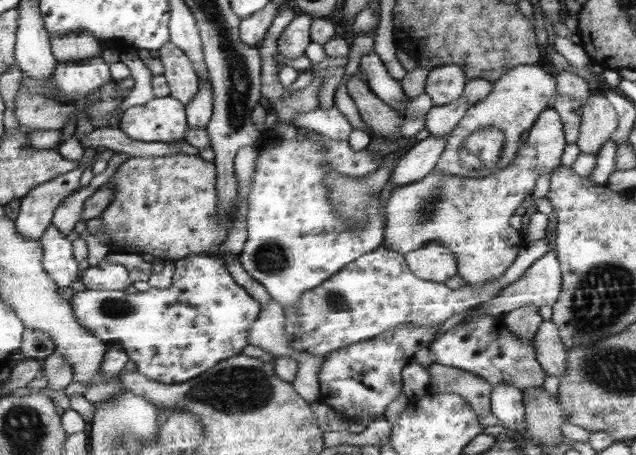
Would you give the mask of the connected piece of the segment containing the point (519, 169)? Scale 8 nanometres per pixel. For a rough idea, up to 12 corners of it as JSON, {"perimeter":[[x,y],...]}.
{"perimeter":[[544,108],[506,168],[433,170],[394,187],[382,245],[443,244],[466,286],[501,277],[524,244],[508,216],[561,164]]}

